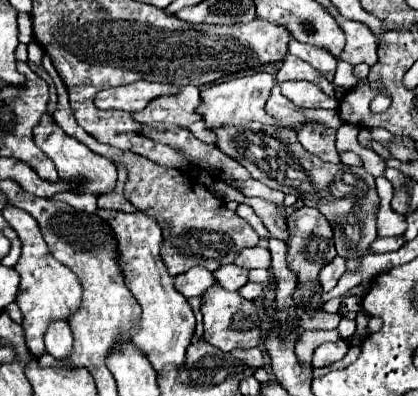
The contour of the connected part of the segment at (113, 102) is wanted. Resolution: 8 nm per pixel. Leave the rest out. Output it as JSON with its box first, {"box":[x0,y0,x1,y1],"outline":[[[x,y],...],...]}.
{"box":[95,81,177,111],"outline":[[[135,81],[121,87],[107,87],[95,95],[97,109],[109,111],[109,109],[121,109],[121,111],[141,111],[145,105],[161,95],[175,93],[177,89],[173,85],[161,85],[161,83],[149,83],[149,81]]]}

